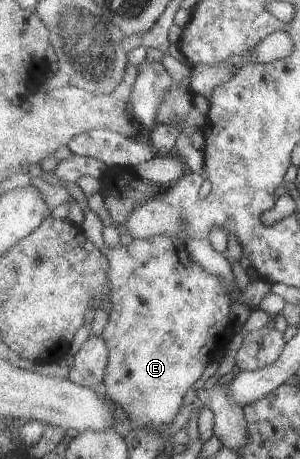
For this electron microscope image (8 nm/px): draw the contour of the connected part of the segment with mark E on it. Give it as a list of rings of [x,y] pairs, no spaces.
[[[44,171],[41,173],[42,179],[47,181],[50,185],[64,186],[67,189],[67,193],[72,196],[71,198],[79,205],[82,211],[85,211],[85,219],[81,223],[83,233],[94,242],[95,246],[99,248],[103,253],[107,255],[107,258],[110,258],[110,279],[112,280],[112,308],[109,314],[108,322],[103,330],[103,335],[106,340],[107,346],[110,350],[110,358],[106,368],[106,375],[103,382],[103,390],[105,396],[109,400],[117,403],[120,407],[124,408],[131,425],[135,428],[149,427],[150,429],[163,429],[165,430],[173,421],[174,418],[178,416],[178,412],[181,410],[184,404],[184,398],[189,389],[201,378],[201,374],[205,372],[205,368],[211,363],[231,342],[231,338],[235,336],[235,320],[231,320],[229,312],[231,312],[231,304],[229,304],[229,296],[227,296],[227,288],[223,286],[221,278],[217,276],[212,276],[203,270],[197,262],[191,260],[191,256],[187,253],[185,249],[185,241],[190,238],[186,234],[181,237],[171,237],[169,235],[155,235],[150,236],[149,238],[140,238],[134,239],[131,244],[127,246],[122,246],[121,244],[116,248],[110,248],[105,244],[103,240],[103,227],[105,224],[101,223],[100,220],[94,219],[92,213],[87,210],[87,198],[84,196],[80,187],[77,183],[74,182],[64,182],[59,180],[54,172]]]

